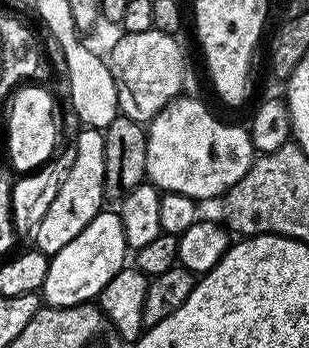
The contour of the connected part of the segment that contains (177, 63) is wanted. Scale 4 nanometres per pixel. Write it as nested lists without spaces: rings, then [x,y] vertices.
[[[162,31],[122,34],[120,38],[107,54],[111,75],[118,89],[120,114],[145,125],[170,101],[182,94],[181,87],[187,70],[185,51],[177,35],[168,35]]]

